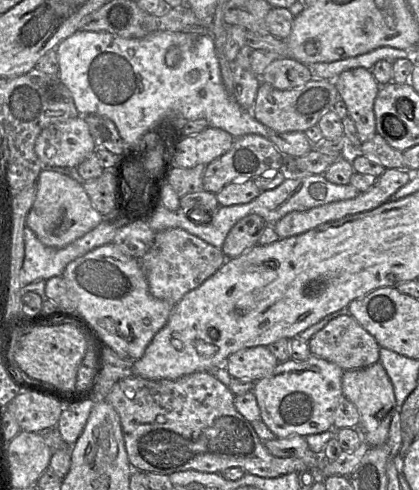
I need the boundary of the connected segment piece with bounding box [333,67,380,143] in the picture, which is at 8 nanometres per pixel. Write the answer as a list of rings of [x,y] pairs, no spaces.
[[[358,67],[343,71],[333,80],[340,98],[344,101],[348,115],[355,123],[358,138],[361,143],[369,140],[376,134],[374,102],[380,89],[371,70]]]

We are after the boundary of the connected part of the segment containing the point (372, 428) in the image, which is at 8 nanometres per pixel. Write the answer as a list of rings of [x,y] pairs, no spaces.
[[[377,362],[366,368],[344,371],[342,391],[344,397],[350,400],[359,412],[358,429],[363,440],[371,447],[382,445],[387,439],[392,418],[397,410],[393,385],[383,365]]]

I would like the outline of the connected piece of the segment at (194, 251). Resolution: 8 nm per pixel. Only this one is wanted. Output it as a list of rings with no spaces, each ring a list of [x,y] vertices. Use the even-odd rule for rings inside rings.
[[[171,228],[157,232],[152,247],[138,260],[151,295],[175,305],[185,294],[198,288],[214,275],[224,265],[227,258],[221,249],[186,230]]]

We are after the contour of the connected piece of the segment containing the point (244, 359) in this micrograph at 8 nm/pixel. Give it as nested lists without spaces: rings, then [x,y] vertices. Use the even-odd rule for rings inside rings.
[[[267,346],[242,349],[225,363],[231,377],[242,381],[258,381],[270,376],[279,361]]]

